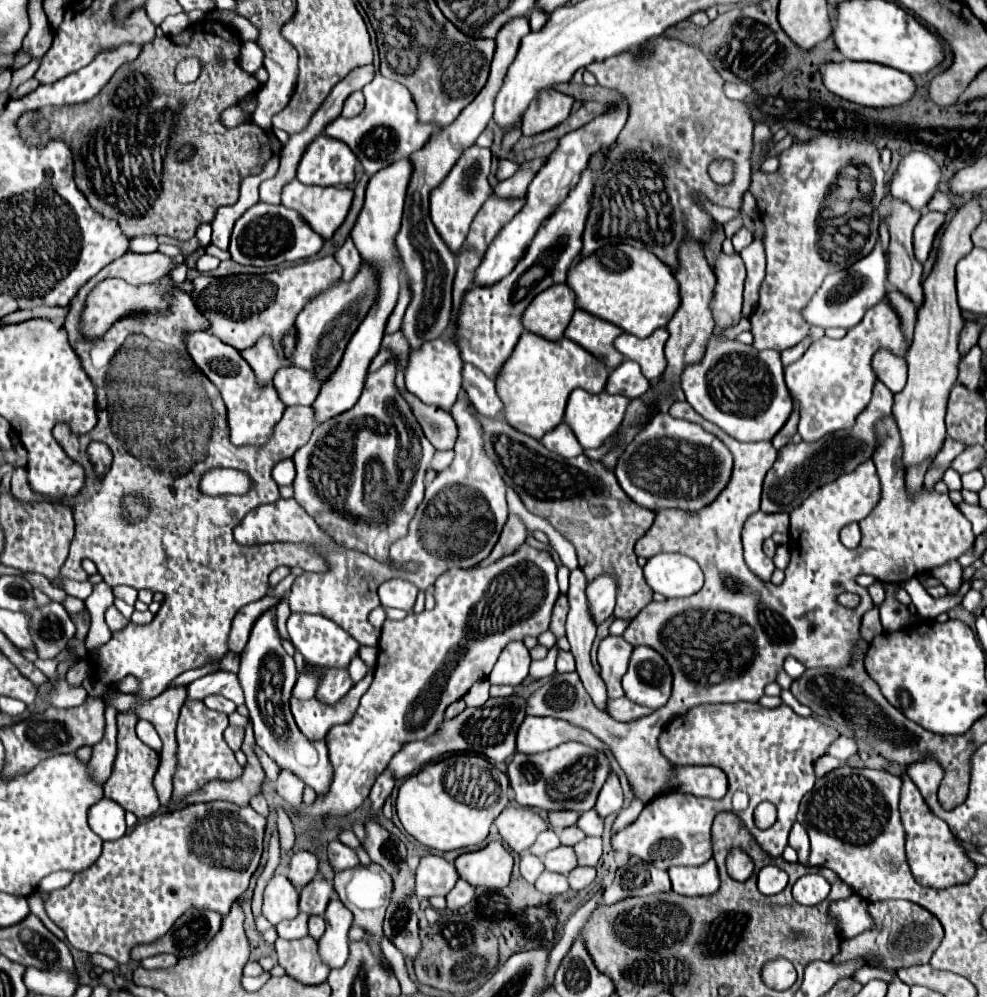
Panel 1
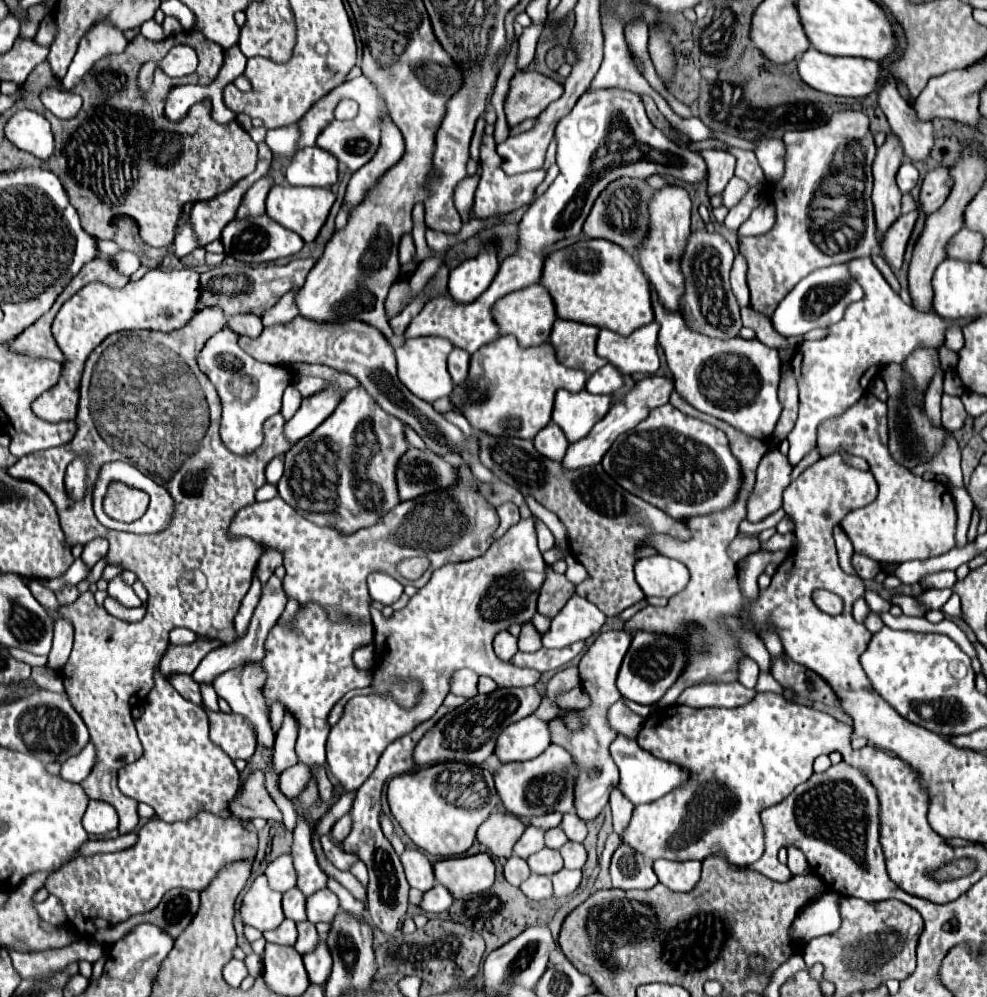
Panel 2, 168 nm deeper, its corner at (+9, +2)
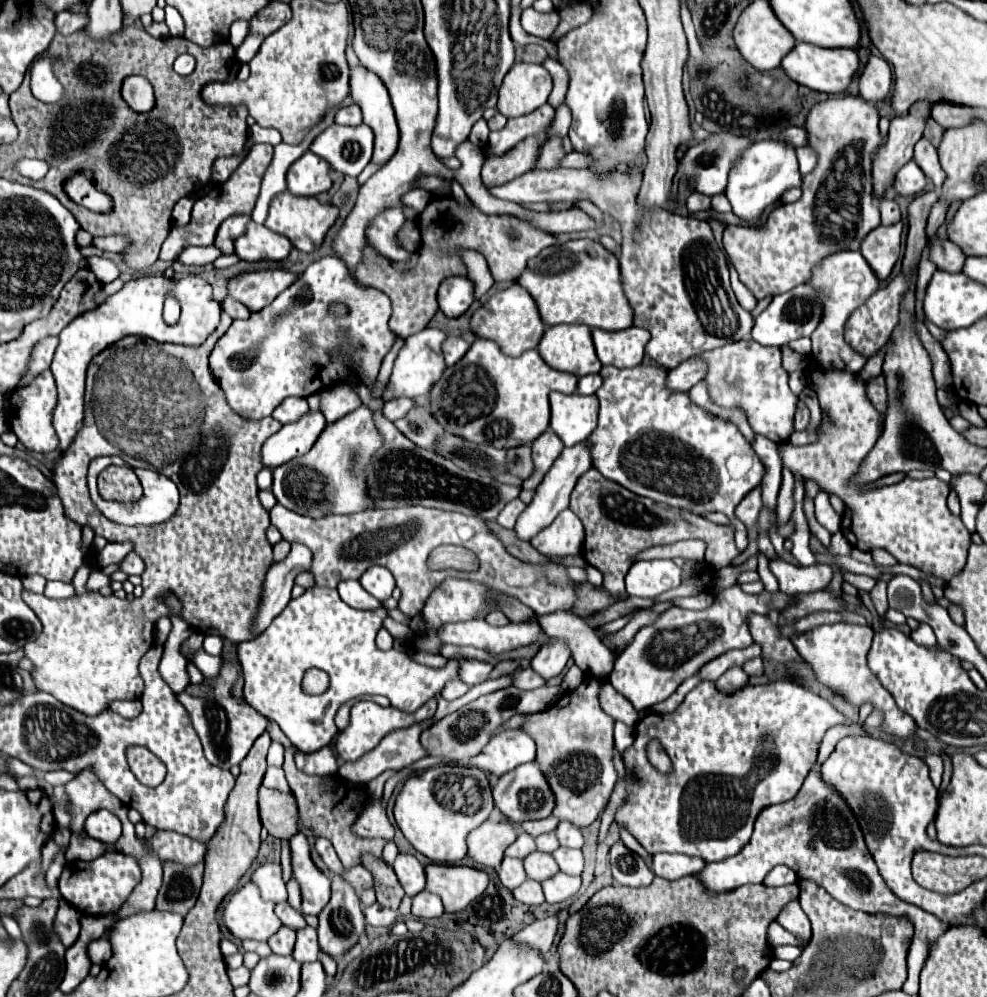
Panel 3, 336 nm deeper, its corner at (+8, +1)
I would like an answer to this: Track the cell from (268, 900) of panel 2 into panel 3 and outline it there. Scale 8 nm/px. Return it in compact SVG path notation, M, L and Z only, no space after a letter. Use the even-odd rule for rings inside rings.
M246 883L230 897L222 919L238 939L266 941L282 927L280 919L276 919L274 903L260 897L256 883Z

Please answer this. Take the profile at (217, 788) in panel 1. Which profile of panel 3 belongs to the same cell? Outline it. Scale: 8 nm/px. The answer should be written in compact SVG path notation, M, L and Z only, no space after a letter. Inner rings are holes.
M262 785L258 791L258 807L262 825L272 837L290 839L298 831L298 805L294 795L284 795Z

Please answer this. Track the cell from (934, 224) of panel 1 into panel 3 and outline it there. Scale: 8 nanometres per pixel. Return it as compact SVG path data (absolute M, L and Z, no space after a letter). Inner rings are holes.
M902 221L894 225L880 225L870 231L860 245L864 259L870 263L870 267L876 271L876 277L882 281L892 273L892 267L900 257L902 227Z

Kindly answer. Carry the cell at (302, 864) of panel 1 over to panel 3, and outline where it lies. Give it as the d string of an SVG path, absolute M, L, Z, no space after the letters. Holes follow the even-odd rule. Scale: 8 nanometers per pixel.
M266 863L258 867L252 875L252 881L256 881L256 885L260 887L262 899L268 899L274 903L286 901L288 893L286 893L286 883L282 879L280 863Z

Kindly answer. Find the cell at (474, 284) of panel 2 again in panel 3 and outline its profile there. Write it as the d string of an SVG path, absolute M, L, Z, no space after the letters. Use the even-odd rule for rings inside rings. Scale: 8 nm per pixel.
M460 275L444 279L438 291L438 305L446 317L460 317L474 303L474 283Z

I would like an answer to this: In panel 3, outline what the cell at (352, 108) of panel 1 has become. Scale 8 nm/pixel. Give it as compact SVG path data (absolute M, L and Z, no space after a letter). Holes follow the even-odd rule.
M356 104L344 107L336 113L336 124L345 126L358 126L362 124L363 117L360 107Z

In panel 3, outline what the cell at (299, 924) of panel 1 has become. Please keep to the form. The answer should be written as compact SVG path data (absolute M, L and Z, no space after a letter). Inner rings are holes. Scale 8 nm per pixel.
M280 927L280 929L268 939L268 945L270 945L272 951L278 953L278 955L290 955L290 953L292 953L292 947L294 947L294 941L296 941L296 931L290 929L290 927Z

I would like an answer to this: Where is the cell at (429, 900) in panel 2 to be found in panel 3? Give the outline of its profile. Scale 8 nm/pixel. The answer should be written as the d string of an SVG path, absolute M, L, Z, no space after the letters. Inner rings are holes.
M420 891L418 895L414 895L412 899L412 915L418 919L432 919L432 917L440 917L444 913L444 905L442 899L436 897L430 891Z

